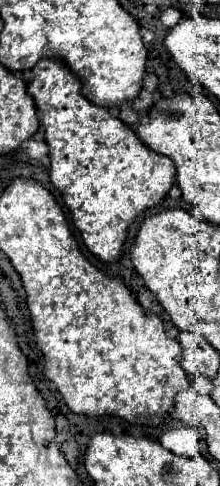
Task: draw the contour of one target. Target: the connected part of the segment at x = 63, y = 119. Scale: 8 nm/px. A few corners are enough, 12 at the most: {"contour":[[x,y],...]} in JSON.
{"contour":[[61,60],[27,90],[51,184],[91,254],[175,186],[173,160],[93,106]]}

